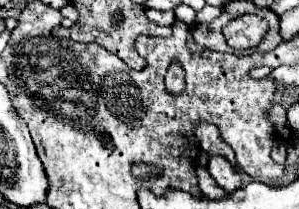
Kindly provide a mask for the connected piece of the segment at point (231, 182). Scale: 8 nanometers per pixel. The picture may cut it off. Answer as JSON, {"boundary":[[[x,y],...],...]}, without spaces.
{"boundary":[[[210,156],[210,160],[208,160],[208,172],[216,180],[216,184],[220,188],[224,188],[226,192],[238,190],[242,186],[242,176],[240,176],[238,168],[232,166],[224,156]]]}

